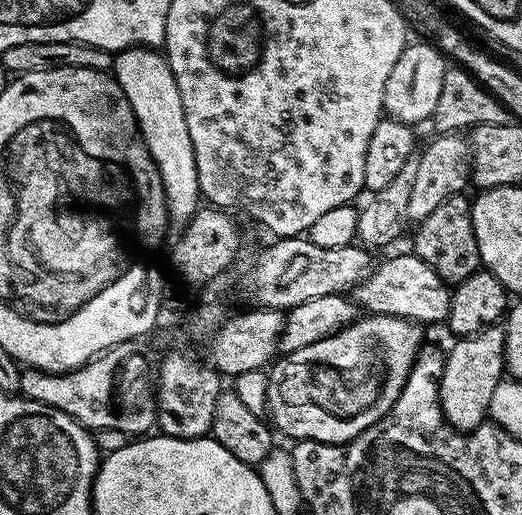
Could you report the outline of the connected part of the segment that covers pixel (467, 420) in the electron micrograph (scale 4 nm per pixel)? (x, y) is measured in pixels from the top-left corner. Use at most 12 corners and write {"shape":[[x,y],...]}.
{"shape":[[502,325],[484,326],[443,359],[439,403],[475,430],[505,377]]}

